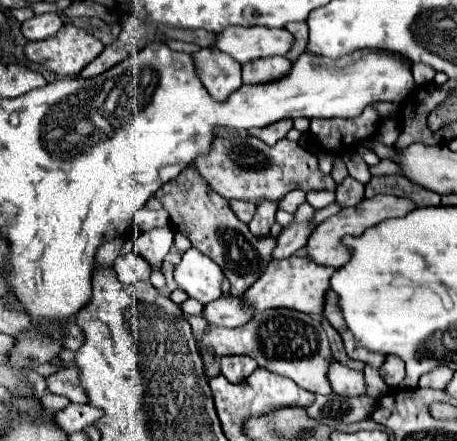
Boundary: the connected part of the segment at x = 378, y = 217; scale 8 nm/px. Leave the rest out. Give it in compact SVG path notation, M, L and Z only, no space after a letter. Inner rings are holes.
M377 195L377 197L371 197L371 199L363 199L355 207L345 207L337 215L325 219L321 225L315 227L315 231L311 233L311 237L307 241L309 257L315 263L321 263L321 265L343 267L351 259L351 251L341 243L343 237L347 237L347 235L359 237L359 235L363 235L365 229L381 223L383 219L389 219L389 217L405 217L413 209L415 209L415 203L411 203L411 199L399 199L399 197L393 197L393 195Z

